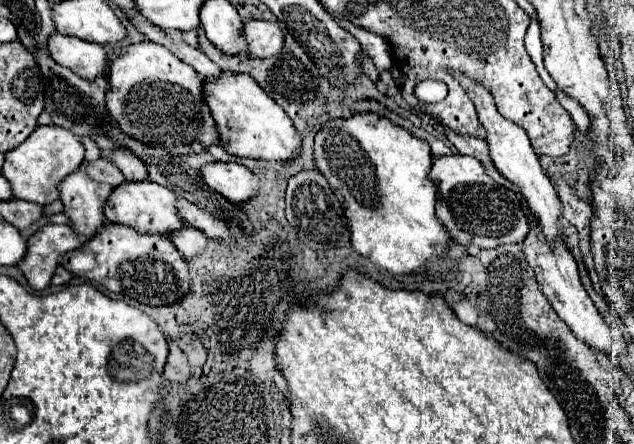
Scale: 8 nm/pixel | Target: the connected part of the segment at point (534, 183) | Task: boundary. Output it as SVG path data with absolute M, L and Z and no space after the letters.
M449 69L449 73L451 73L455 79L459 79L459 83L463 85L463 89L465 89L467 95L471 97L471 101L475 103L475 109L477 109L477 115L479 115L479 123L481 123L481 127L485 129L485 141L487 141L487 145L489 145L489 153L491 153L491 159L493 159L497 171L499 171L503 177L507 177L513 185L517 185L517 187L521 189L521 193L525 195L525 199L527 199L527 203L529 203L529 209L533 211L535 219L537 219L539 225L543 227L545 237L547 237L551 243L553 243L557 237L563 239L565 235L563 235L563 227L559 225L561 203L559 203L557 191L555 191L551 179L545 175L543 167L539 165L539 157L535 155L535 151L533 151L533 147L531 147L531 143L529 143L527 133L525 133L519 125L515 125L513 121L505 119L505 117L497 111L491 93L489 93L487 89L483 89L483 85L479 85L477 81L473 81L473 79L469 79L469 77L463 77L463 73L451 71L451 69Z

